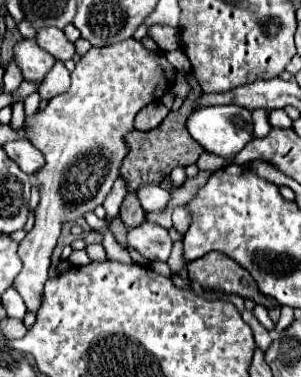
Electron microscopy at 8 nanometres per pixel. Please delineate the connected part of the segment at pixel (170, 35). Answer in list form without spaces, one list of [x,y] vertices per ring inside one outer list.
[[[152,25],[152,27],[148,27],[148,37],[154,39],[162,51],[170,51],[170,49],[180,47],[178,45],[178,29],[168,27],[168,25]]]

